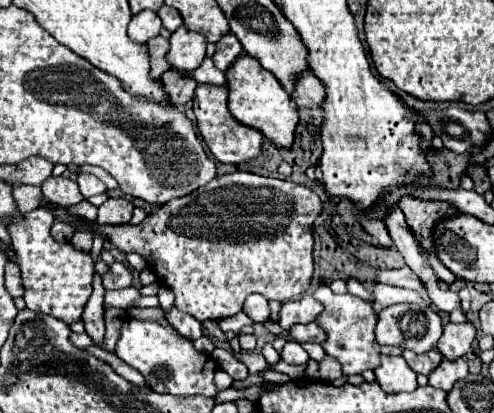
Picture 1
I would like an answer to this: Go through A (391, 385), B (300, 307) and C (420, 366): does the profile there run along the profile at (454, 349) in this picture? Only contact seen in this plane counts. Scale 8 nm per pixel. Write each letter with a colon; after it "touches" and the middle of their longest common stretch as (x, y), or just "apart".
A: apart
B: apart
C: touches (439, 352)

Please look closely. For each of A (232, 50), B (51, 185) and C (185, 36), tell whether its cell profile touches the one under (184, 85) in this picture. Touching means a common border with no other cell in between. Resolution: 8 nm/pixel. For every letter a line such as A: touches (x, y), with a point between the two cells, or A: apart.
A: apart
B: apart
C: touches (180, 71)

